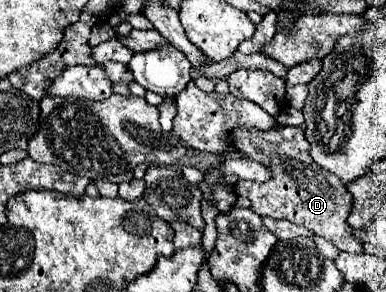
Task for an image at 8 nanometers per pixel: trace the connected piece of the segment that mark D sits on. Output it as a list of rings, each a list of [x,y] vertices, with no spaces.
[[[274,126],[266,132],[238,128],[234,132],[234,148],[244,152],[248,158],[258,160],[272,168],[274,178],[268,182],[238,182],[236,192],[252,202],[252,210],[260,216],[270,216],[276,220],[296,222],[318,236],[330,240],[338,250],[348,254],[362,254],[362,240],[354,236],[354,228],[348,224],[348,214],[352,210],[352,194],[346,186],[340,186],[340,178],[332,176],[328,170],[320,168],[310,156],[310,144],[304,138],[302,128]]]

